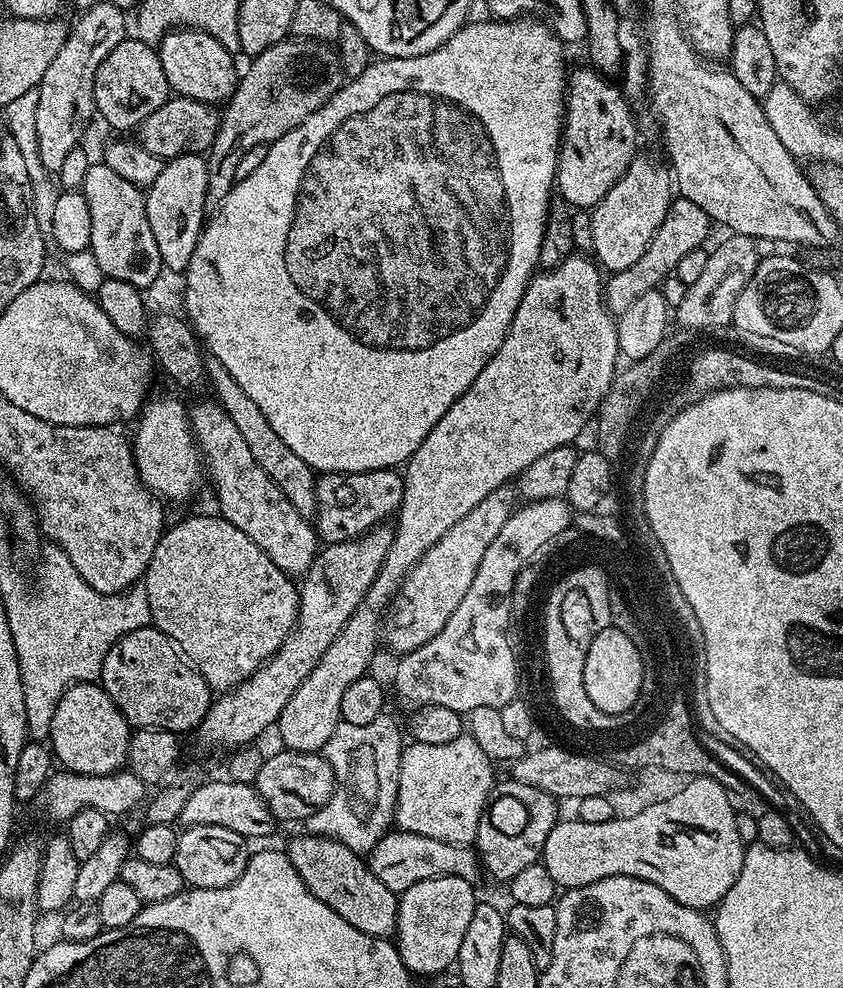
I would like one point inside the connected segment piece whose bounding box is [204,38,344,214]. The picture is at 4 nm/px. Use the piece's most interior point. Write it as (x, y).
(282, 86)

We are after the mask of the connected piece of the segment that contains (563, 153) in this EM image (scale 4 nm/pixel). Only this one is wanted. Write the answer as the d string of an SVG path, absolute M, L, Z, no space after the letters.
M585 66L576 68L566 76L566 99L564 102L564 119L560 129L560 149L556 152L555 191L559 199L576 210L595 208L606 194L610 194L610 186L626 174L626 166L637 156L636 120L632 117L632 107L627 96L609 77L601 76L595 68Z

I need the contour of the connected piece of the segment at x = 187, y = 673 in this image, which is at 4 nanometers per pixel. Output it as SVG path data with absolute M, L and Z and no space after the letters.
M155 626L123 636L106 654L99 683L118 710L136 728L161 728L183 734L199 729L214 693L166 633Z

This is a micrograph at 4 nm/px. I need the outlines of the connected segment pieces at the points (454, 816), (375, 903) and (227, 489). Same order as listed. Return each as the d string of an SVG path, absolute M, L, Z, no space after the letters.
M467 734L438 746L409 743L400 753L400 781L394 824L401 832L438 838L438 842L475 845L478 822L492 793L493 761L482 754L482 746Z
M300 834L297 840L286 845L286 851L299 883L303 887L305 884L309 894L318 903L325 904L333 917L350 922L350 926L362 930L362 934L388 938L395 933L400 905L397 893L374 878L361 853L350 850L350 846L337 840L311 834Z
M219 404L191 405L188 421L192 424L192 436L200 450L206 476L216 487L216 500L220 503L219 515L223 516L246 538L253 540L261 550L284 572L293 578L303 577L314 562L318 551L316 529L305 517L290 506L290 498L270 482L266 470L254 462L242 433L234 427L230 414L220 409Z

